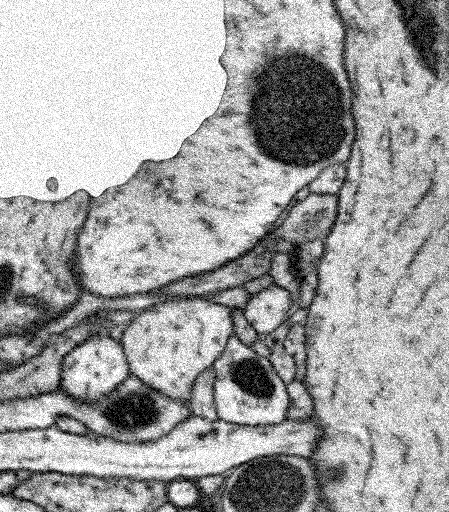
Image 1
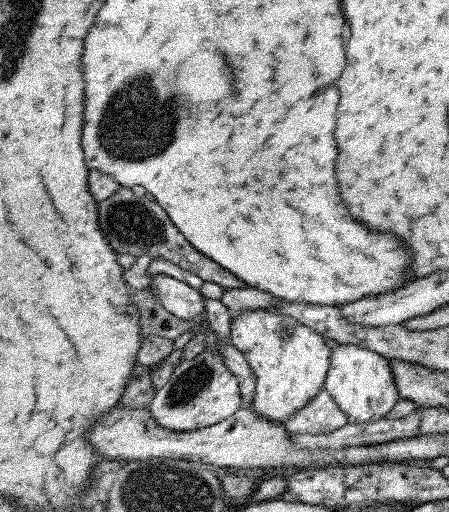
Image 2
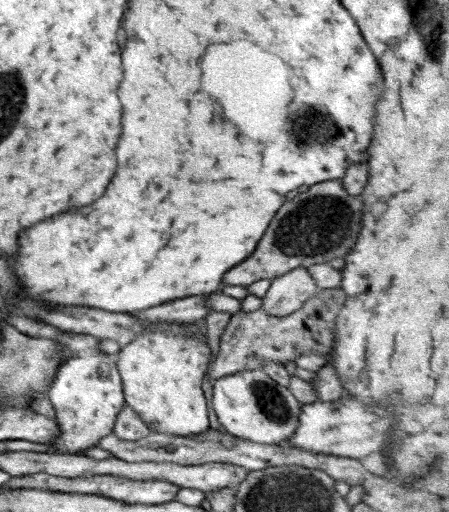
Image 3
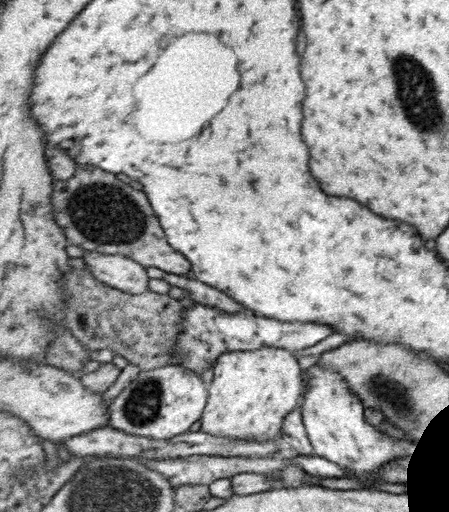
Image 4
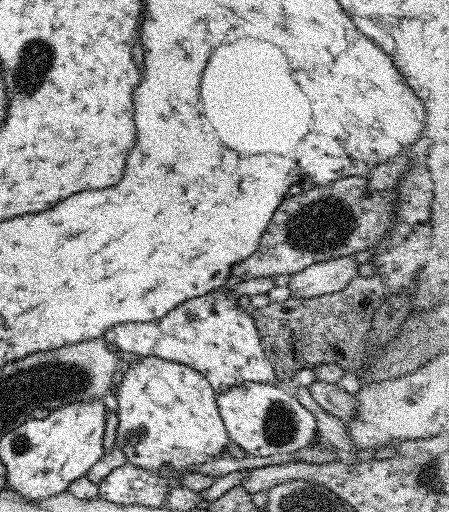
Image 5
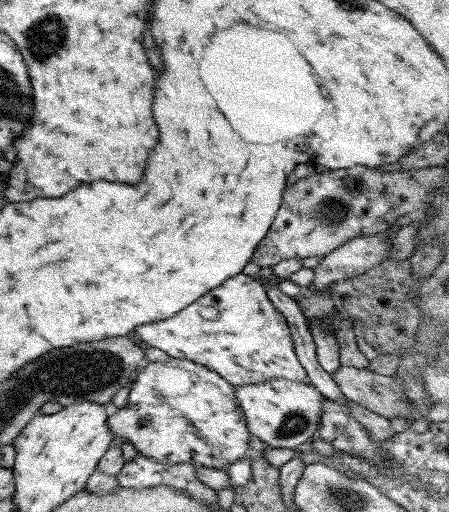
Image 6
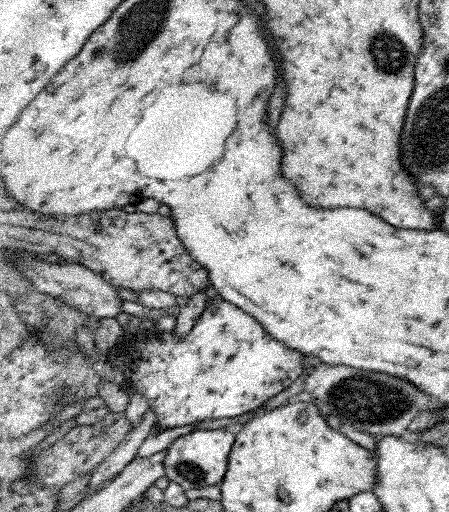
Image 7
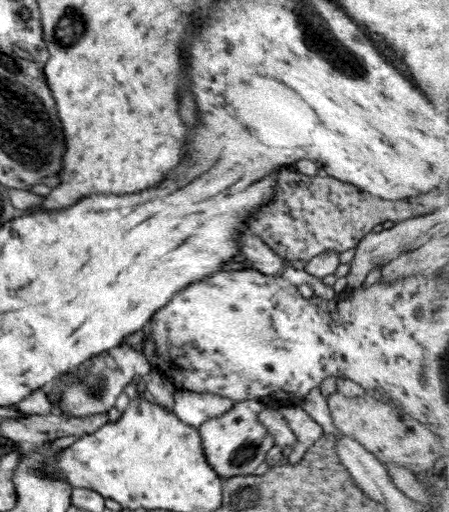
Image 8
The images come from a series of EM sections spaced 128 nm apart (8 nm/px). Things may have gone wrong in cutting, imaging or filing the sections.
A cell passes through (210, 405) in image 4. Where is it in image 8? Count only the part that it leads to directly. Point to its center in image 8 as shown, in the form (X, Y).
(147, 459)

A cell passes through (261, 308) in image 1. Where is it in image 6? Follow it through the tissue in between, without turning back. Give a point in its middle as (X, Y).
(356, 257)

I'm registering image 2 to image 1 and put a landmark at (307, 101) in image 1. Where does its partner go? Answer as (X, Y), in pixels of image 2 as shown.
(137, 101)

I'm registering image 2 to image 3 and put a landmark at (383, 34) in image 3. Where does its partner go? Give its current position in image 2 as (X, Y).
(60, 33)

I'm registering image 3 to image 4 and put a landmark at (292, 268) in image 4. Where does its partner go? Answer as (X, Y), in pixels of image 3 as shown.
(129, 263)

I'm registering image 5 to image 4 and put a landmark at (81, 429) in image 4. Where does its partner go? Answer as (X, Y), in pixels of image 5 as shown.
(336, 445)

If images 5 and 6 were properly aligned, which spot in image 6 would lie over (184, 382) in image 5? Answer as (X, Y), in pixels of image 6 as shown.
(196, 369)

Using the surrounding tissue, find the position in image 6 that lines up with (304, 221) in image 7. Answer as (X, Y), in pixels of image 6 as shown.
(156, 203)

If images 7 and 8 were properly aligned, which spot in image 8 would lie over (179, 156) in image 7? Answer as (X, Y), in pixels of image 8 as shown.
(273, 127)

